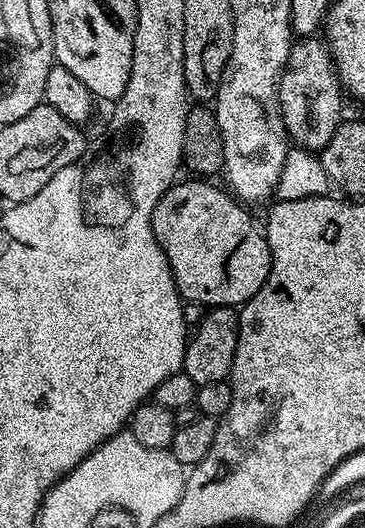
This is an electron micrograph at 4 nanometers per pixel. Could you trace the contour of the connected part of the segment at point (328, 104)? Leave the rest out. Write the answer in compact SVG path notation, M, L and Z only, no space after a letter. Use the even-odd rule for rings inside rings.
M306 35L295 40L290 47L290 58L278 81L278 105L286 124L289 140L299 149L320 151L328 147L332 135L344 120L342 114L344 90L338 71L325 40Z

